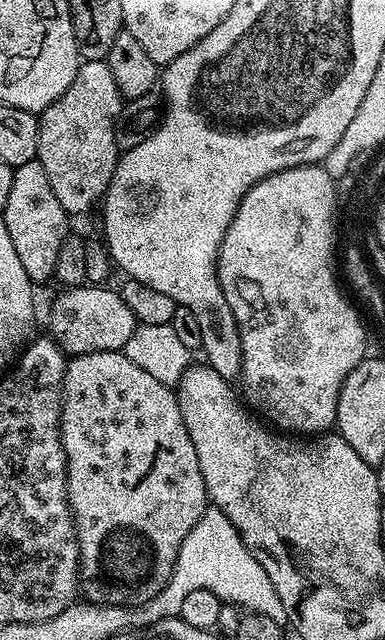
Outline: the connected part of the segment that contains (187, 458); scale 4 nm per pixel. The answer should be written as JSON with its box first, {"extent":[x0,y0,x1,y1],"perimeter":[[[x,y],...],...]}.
{"extent":[59,351,209,605],"perimeter":[[[126,351],[118,352],[90,352],[89,354],[81,354],[80,356],[70,357],[67,361],[67,367],[63,370],[63,382],[61,385],[61,403],[59,405],[59,437],[63,443],[63,458],[67,462],[67,471],[65,473],[65,499],[67,506],[71,510],[71,519],[75,526],[75,539],[77,541],[77,552],[89,567],[95,568],[99,564],[99,572],[103,575],[103,580],[109,587],[115,588],[114,599],[119,602],[130,602],[132,605],[144,604],[146,600],[154,600],[155,595],[171,581],[171,575],[175,569],[175,563],[179,557],[181,550],[181,542],[185,542],[185,538],[189,534],[189,530],[193,530],[193,526],[197,526],[197,522],[205,514],[205,510],[209,506],[209,497],[207,495],[207,487],[205,486],[205,478],[201,474],[201,462],[197,462],[197,450],[193,450],[193,438],[189,438],[189,430],[185,430],[185,422],[181,418],[181,410],[176,393],[170,387],[161,382],[157,382],[157,378],[153,378],[153,374],[141,370],[141,366],[137,366],[127,356]]]}

